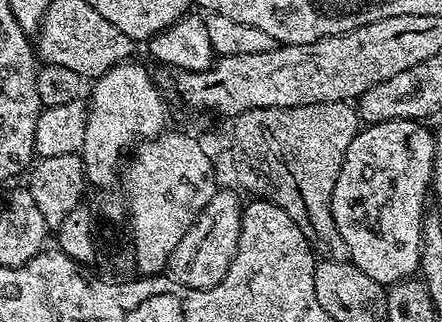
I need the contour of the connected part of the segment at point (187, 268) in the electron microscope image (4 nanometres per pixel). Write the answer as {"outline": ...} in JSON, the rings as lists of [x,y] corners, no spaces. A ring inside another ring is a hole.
{"outline":[[[216,188],[205,211],[197,215],[193,227],[185,231],[185,239],[177,243],[169,262],[169,275],[177,283],[194,289],[212,289],[225,279],[225,271],[229,271],[229,263],[233,263],[233,255],[237,251],[237,239],[241,239],[244,206],[244,202],[239,201],[240,194],[232,189]]]}

